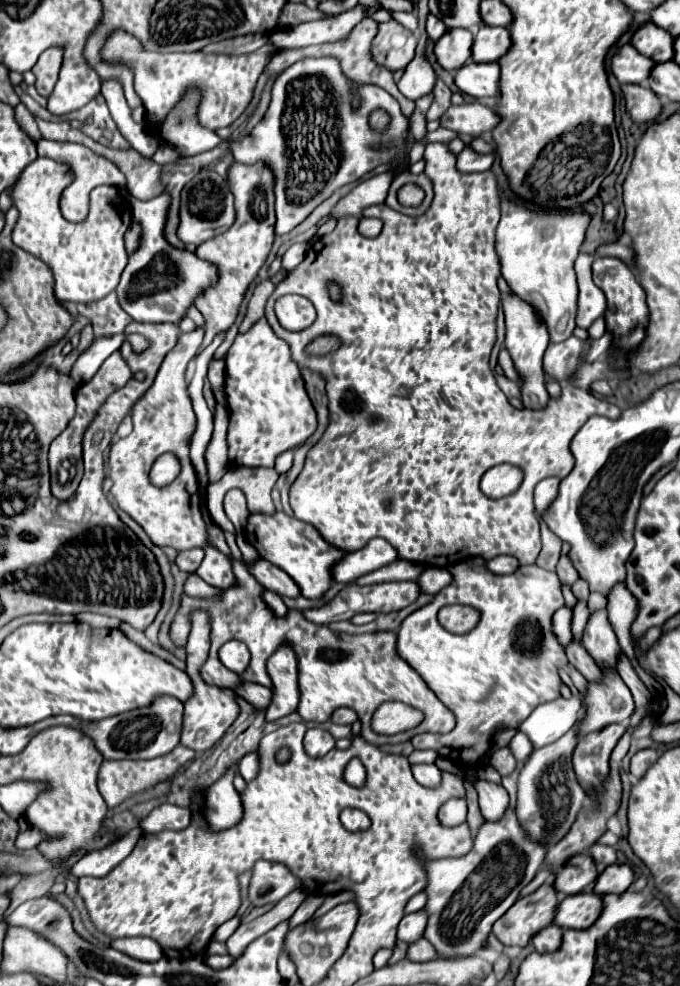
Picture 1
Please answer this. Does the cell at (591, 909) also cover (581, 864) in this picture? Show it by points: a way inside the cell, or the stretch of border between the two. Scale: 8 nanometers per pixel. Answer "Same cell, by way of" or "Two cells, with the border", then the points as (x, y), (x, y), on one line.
Two cells, with the border (563, 897), (569, 897), (573, 894), (580, 894), (581, 892), (586, 892), (588, 889), (592, 888)

